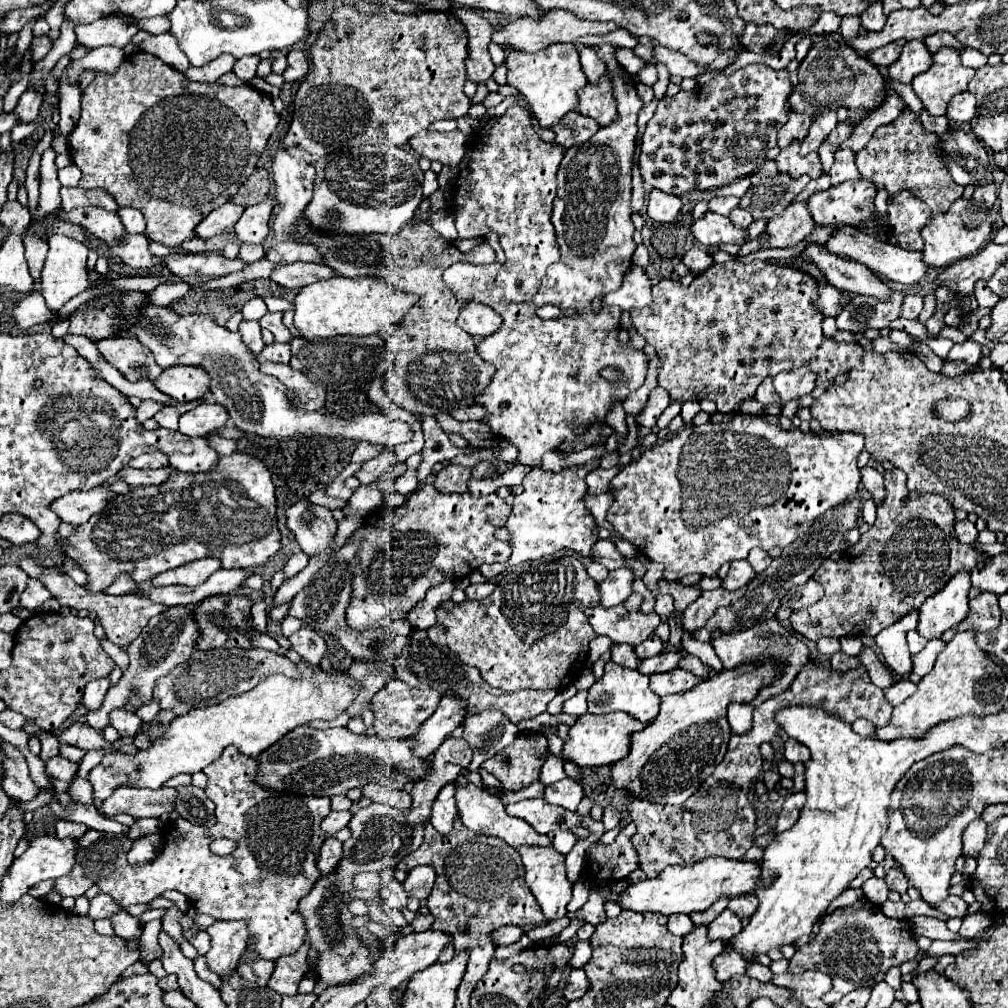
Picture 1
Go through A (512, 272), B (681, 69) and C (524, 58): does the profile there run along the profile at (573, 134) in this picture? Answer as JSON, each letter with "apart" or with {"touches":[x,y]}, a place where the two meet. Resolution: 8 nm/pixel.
{"A":{"touches":[559,144]},"B":"apart","C":{"touches":[561,118]}}

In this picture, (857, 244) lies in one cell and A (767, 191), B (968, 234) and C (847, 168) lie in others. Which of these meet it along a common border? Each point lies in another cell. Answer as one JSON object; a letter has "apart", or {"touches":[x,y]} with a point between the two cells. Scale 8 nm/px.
{"A":"apart","B":{"touches":[923,259]},"C":"apart"}

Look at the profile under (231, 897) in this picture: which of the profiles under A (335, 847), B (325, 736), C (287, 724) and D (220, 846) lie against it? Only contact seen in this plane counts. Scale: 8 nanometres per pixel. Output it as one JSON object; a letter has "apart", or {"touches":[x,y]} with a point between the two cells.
{"A":{"touches":[318,858]},"B":{"touches":[282,790]},"C":{"touches":[223,751]},"D":{"touches":[224,854]}}

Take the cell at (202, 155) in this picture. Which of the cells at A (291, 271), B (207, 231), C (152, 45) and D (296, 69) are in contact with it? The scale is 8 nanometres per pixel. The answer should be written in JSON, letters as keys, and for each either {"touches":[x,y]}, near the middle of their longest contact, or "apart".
{"A":"apart","B":{"touches":[207,215]},"C":{"touches":[161,60]},"D":"apart"}

